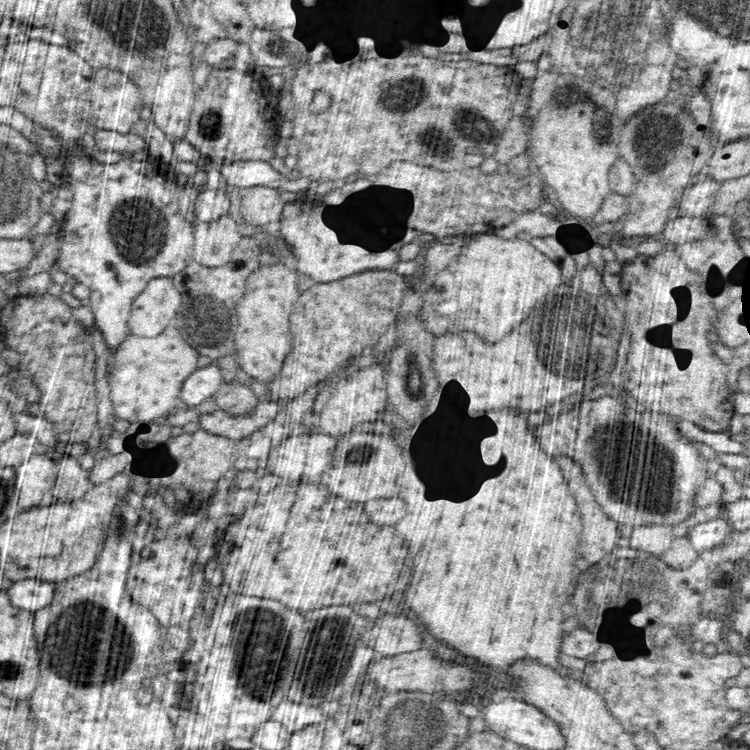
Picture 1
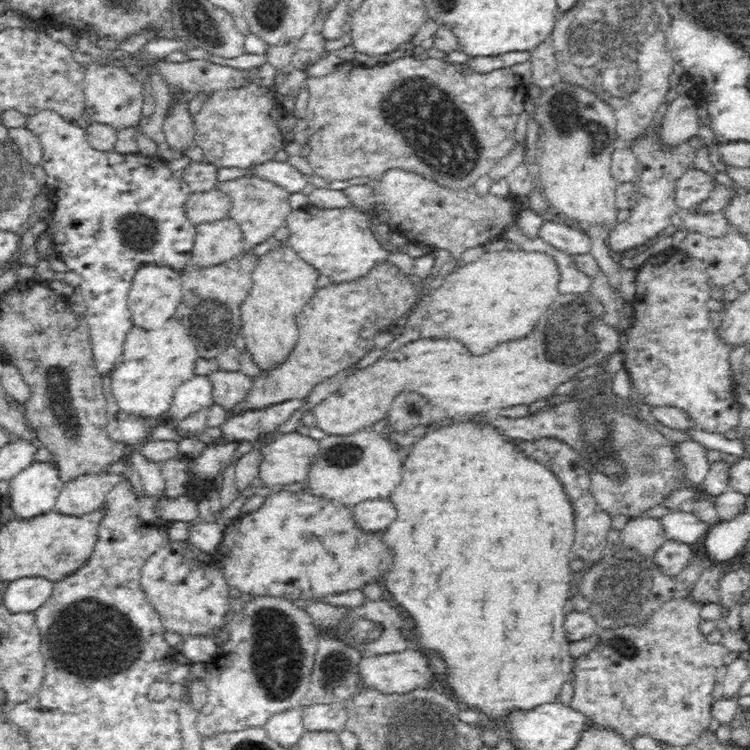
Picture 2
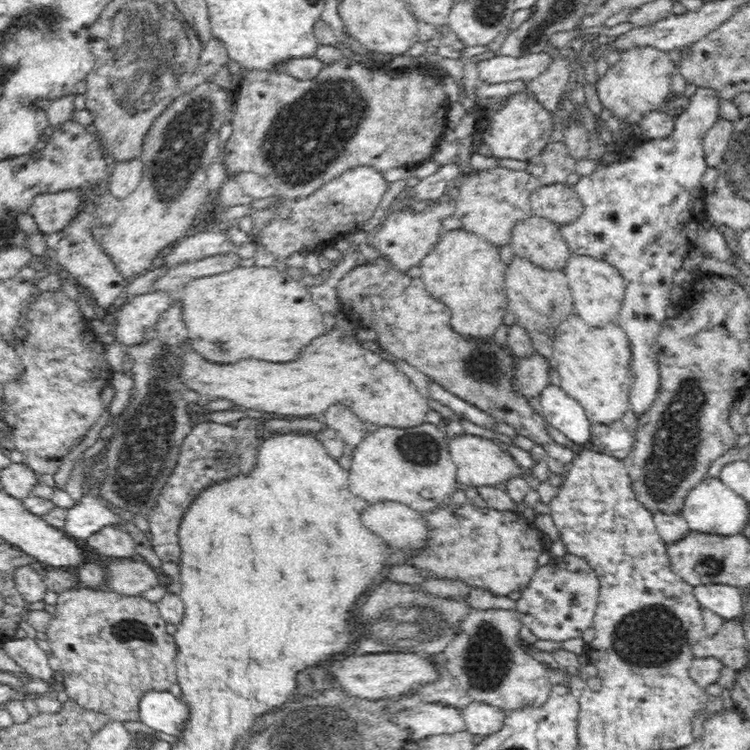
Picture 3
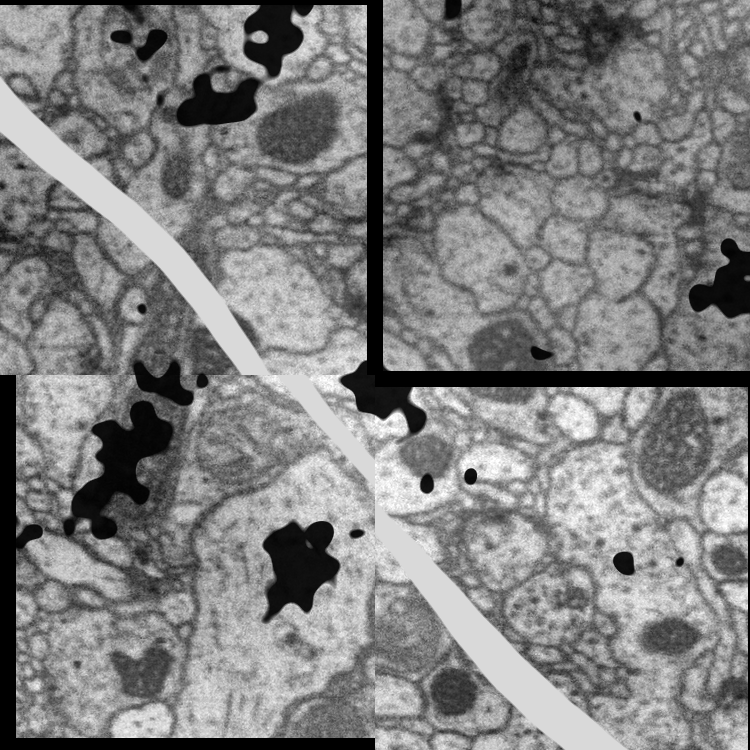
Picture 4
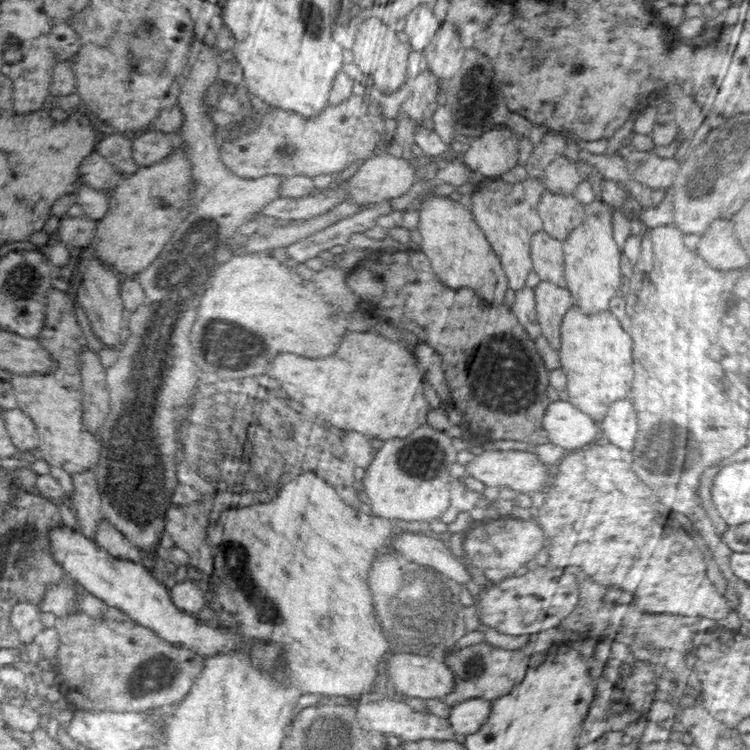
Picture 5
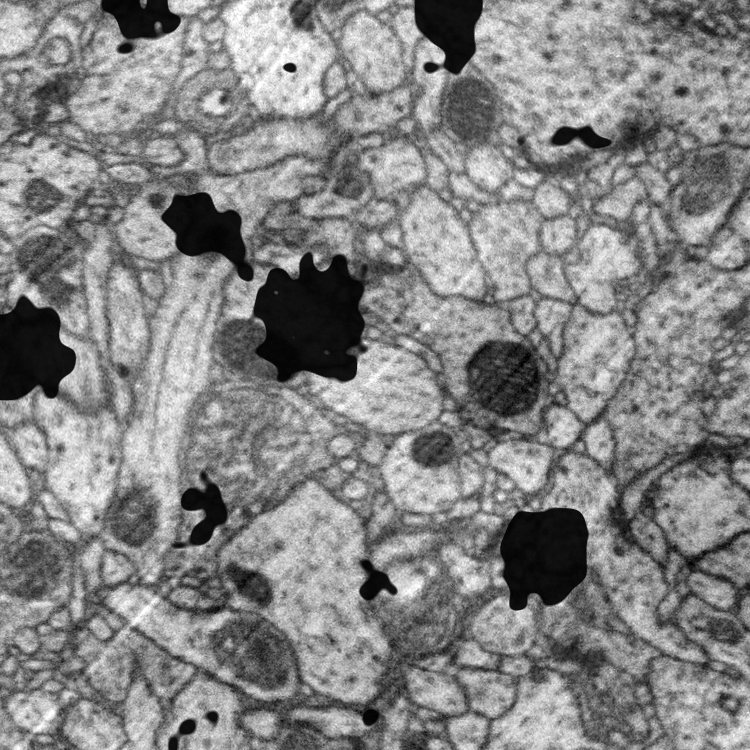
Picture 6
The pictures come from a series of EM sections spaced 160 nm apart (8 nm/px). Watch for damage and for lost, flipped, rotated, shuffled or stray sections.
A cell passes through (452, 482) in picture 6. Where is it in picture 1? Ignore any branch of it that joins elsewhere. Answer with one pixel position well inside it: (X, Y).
(356, 483)

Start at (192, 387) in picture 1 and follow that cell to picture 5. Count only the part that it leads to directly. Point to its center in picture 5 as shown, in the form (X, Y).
(568, 427)

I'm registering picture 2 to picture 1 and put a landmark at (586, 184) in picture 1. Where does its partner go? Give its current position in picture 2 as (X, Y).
(590, 183)

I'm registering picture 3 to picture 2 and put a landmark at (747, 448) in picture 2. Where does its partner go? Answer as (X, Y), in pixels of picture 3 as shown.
(3, 464)

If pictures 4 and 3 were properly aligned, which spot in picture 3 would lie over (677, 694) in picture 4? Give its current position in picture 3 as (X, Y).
(657, 691)

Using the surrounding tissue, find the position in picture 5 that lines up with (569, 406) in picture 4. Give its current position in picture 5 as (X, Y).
(563, 412)

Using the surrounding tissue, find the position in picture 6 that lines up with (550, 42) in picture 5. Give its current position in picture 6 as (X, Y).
(538, 49)

